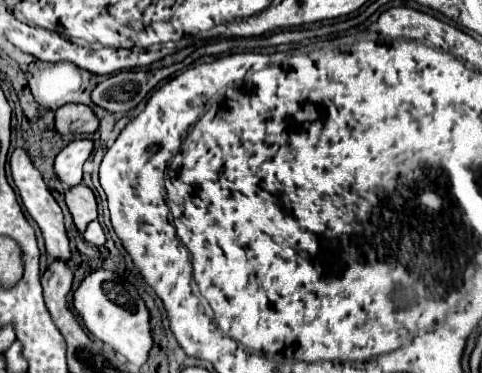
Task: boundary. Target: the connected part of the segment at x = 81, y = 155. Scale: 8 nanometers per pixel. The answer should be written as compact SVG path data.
M80 138L70 142L56 156L54 170L66 188L72 188L82 182L82 166L92 156L92 152L94 152L94 142L88 138Z

